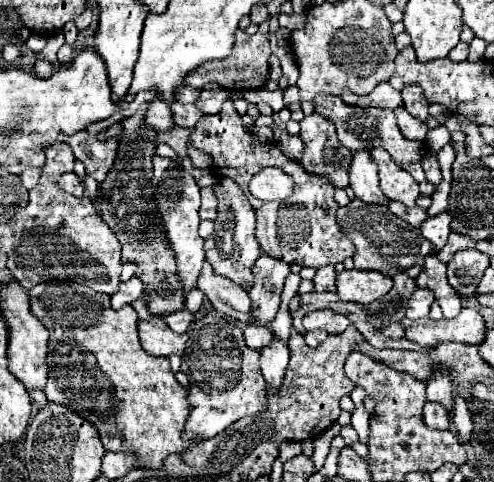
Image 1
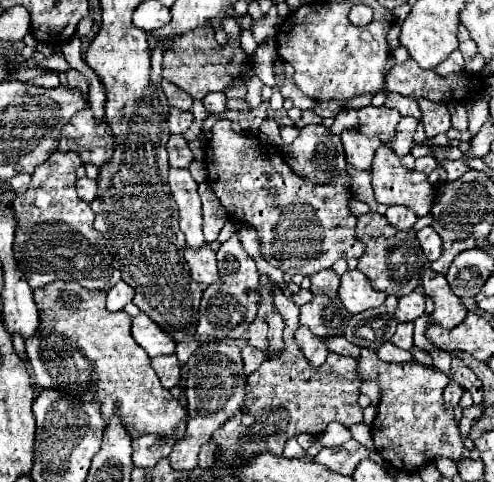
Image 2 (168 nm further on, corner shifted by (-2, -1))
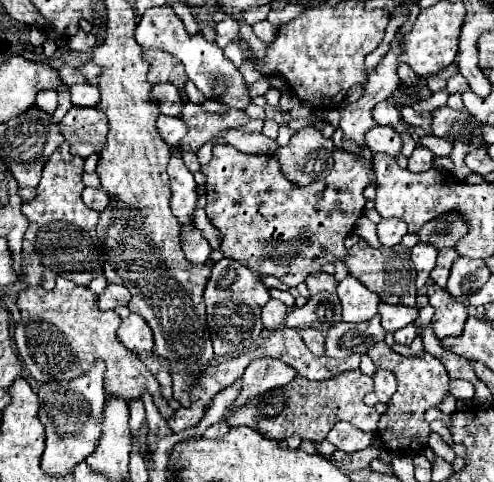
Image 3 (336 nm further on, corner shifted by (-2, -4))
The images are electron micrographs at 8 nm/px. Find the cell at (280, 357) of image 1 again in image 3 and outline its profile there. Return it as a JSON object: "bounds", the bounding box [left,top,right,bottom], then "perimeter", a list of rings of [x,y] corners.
{"bounds":[261,298,287,330],"perimeter":[[[271,298],[261,310],[261,318],[263,318],[265,330],[277,330],[283,324],[285,316],[287,316],[287,306],[281,300],[273,300]]]}

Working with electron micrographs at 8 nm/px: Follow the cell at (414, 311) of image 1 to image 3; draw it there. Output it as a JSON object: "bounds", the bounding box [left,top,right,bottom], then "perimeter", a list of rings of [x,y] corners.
{"bounds":[379,304,419,332],"perimeter":[[[379,304],[379,316],[381,316],[381,326],[387,332],[395,332],[411,322],[417,320],[419,308],[409,308],[409,306],[391,306],[391,304]]]}

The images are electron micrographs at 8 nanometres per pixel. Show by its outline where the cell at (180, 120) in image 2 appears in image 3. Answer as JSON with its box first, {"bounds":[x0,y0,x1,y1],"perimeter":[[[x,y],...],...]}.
{"bounds":[157,116,187,148],"perimeter":[[[159,116],[157,118],[157,134],[171,146],[177,148],[179,140],[187,134],[187,126],[181,118],[171,118],[171,116]]]}

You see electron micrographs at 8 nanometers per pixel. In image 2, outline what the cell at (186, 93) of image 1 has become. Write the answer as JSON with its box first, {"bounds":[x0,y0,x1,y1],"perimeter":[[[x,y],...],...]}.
{"bounds":[163,81,193,111],"perimeter":[[[163,81],[163,91],[165,91],[167,101],[169,101],[171,107],[177,107],[177,109],[181,109],[181,111],[189,111],[189,107],[193,105],[193,97],[191,97],[187,91],[175,87],[173,83]]]}

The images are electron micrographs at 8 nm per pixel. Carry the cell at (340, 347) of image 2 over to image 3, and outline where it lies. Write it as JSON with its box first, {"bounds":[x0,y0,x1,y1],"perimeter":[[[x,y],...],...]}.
{"bounds":[297,328,323,356],"perimeter":[[[297,328],[299,336],[303,338],[303,342],[307,344],[307,348],[315,354],[315,356],[323,356],[323,334],[319,330],[313,330],[313,328]]]}

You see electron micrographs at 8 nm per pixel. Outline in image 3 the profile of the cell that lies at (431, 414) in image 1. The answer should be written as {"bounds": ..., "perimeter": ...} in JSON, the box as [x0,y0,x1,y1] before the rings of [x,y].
{"bounds":[449,380,475,400],"perimeter":[[[451,380],[449,382],[449,392],[457,398],[457,400],[473,400],[475,396],[475,386],[467,380]]]}

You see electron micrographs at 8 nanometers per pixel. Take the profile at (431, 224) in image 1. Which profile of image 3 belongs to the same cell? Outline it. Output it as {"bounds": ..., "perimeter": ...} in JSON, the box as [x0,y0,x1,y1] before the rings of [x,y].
{"bounds":[411,242,437,290],"perimeter":[[[419,242],[413,250],[411,250],[411,262],[415,264],[417,270],[417,290],[421,290],[427,282],[429,282],[429,272],[435,268],[435,258],[437,258],[437,250]]]}

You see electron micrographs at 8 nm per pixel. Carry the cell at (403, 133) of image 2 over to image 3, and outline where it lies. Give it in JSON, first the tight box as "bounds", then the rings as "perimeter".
{"bounds":[365,126,401,156],"perimeter":[[[375,126],[365,134],[365,146],[377,154],[385,152],[391,156],[397,156],[401,152],[401,138],[399,132],[395,132],[391,126]]]}

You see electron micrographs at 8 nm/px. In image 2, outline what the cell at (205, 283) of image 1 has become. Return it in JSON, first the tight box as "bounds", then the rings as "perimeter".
{"bounds":[185,245,221,285],"perimeter":[[[203,245],[199,251],[191,251],[187,247],[185,249],[185,261],[189,263],[191,277],[197,283],[207,283],[207,285],[219,283],[221,277],[219,277],[217,268],[216,253],[209,245]]]}

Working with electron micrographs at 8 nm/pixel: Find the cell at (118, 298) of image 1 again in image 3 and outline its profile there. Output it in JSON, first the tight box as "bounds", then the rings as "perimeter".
{"bounds":[97,284,131,310],"perimeter":[[[107,284],[105,290],[97,296],[97,306],[101,310],[113,310],[115,306],[127,306],[131,294],[125,286],[119,284]]]}

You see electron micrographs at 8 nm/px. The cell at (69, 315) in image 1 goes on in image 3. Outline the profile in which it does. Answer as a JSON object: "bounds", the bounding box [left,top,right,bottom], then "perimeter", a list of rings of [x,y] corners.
{"bounds":[13,276,173,418],"perimeter":[[[59,276],[51,292],[45,292],[41,286],[27,286],[21,290],[17,296],[17,306],[21,320],[13,332],[15,344],[23,364],[37,382],[71,380],[79,374],[85,374],[91,364],[101,358],[107,366],[105,390],[109,394],[119,394],[131,402],[141,398],[143,390],[147,390],[151,392],[155,406],[159,406],[159,412],[163,412],[165,418],[173,416],[173,410],[161,396],[155,376],[143,366],[135,352],[117,342],[115,332],[121,322],[119,314],[115,310],[101,312],[97,306],[97,296],[87,286],[77,286]]]}

